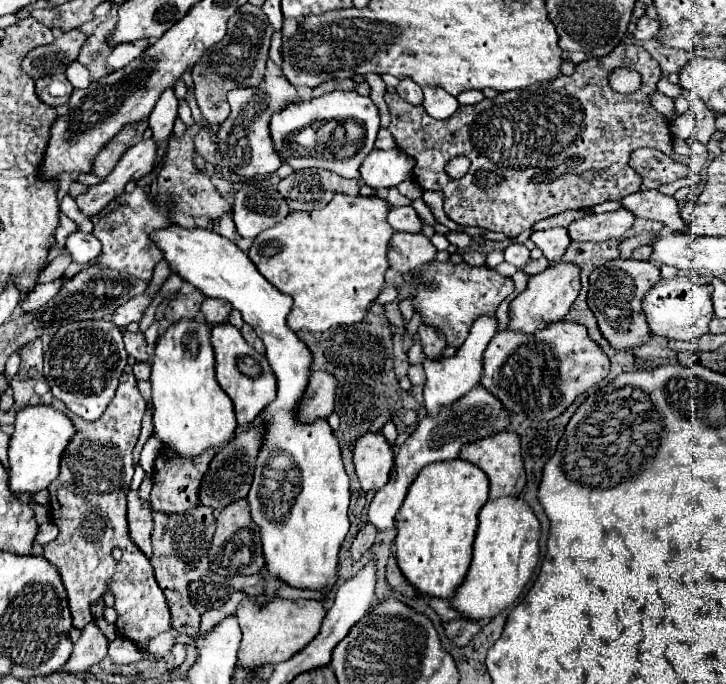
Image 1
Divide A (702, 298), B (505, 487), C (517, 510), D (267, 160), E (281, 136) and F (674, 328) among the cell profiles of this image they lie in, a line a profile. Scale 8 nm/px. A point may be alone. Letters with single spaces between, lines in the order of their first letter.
A F
B
C
D
E

